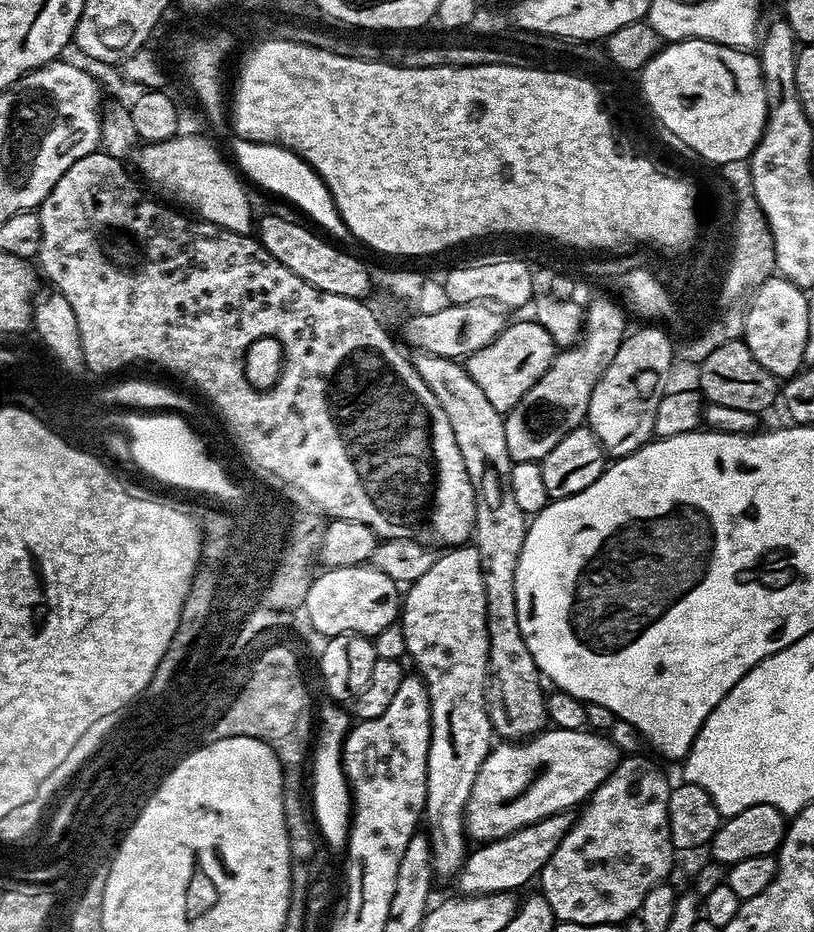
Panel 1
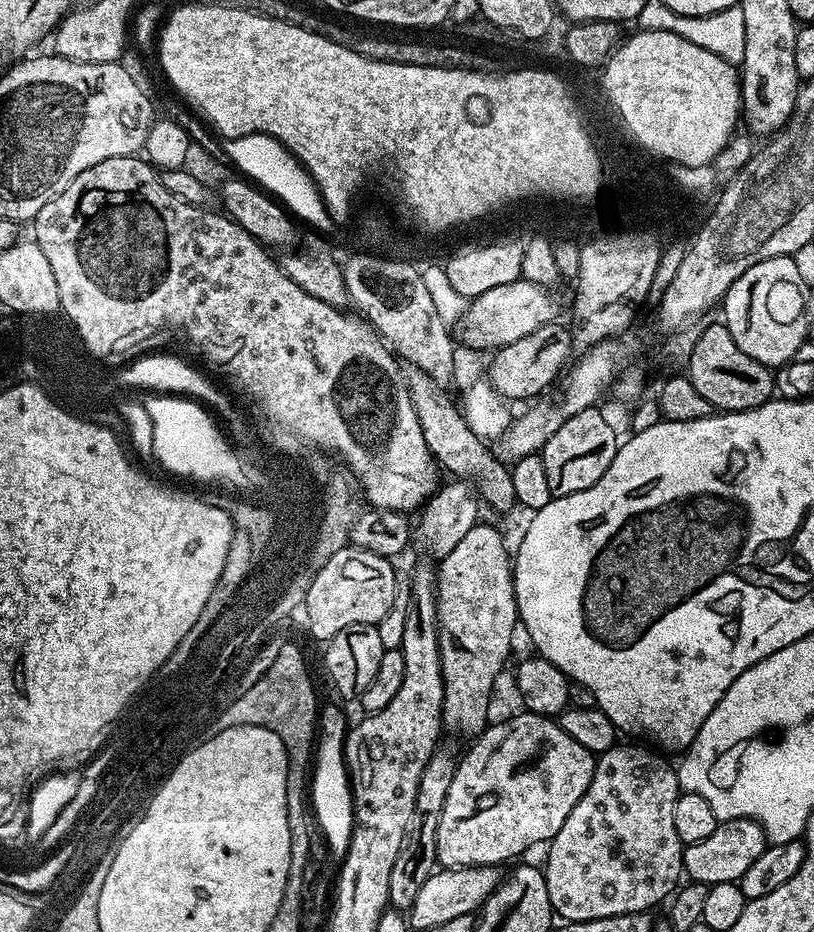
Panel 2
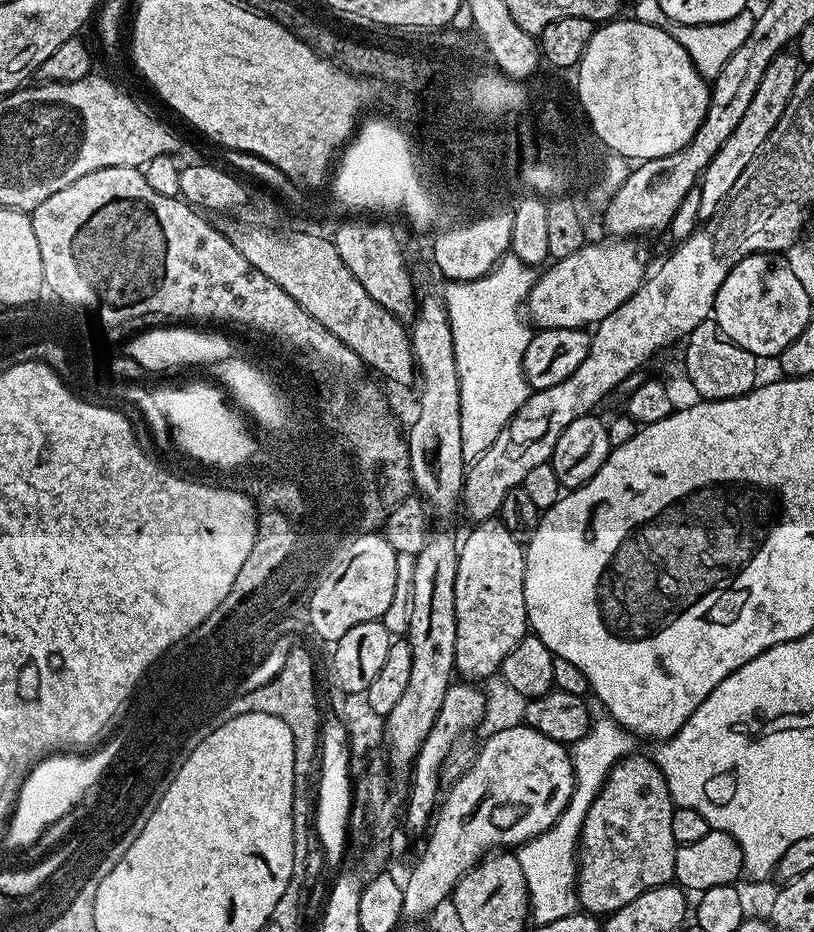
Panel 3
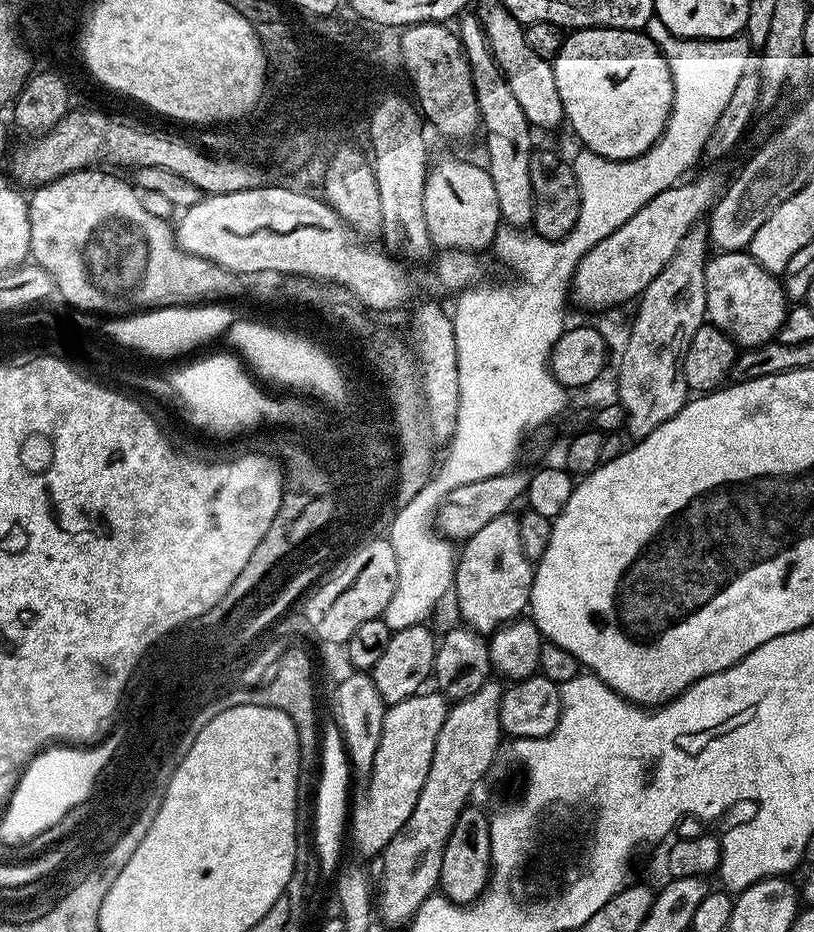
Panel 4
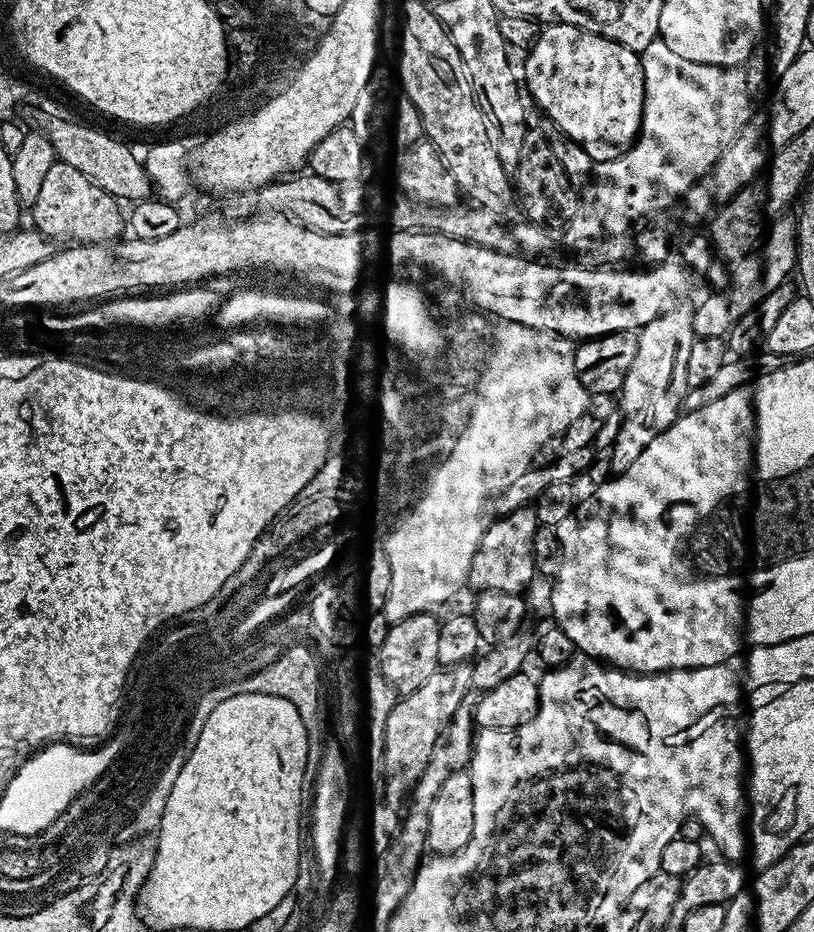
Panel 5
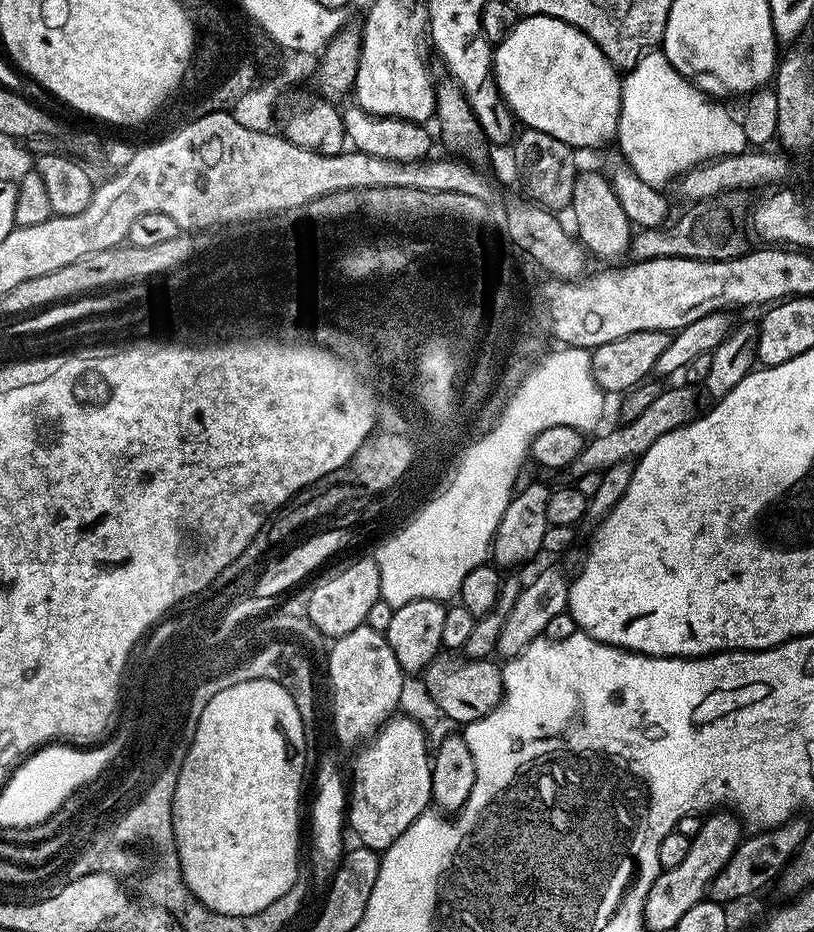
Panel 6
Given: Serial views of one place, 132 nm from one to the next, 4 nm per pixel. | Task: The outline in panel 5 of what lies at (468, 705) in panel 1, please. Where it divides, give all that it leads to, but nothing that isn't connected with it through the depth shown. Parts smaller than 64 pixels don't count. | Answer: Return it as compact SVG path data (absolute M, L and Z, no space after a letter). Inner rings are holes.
M535 507L519 508L505 516L497 515L495 519L485 527L474 562L470 562L468 584L480 592L523 593L524 587L536 576L534 534L538 525Z

